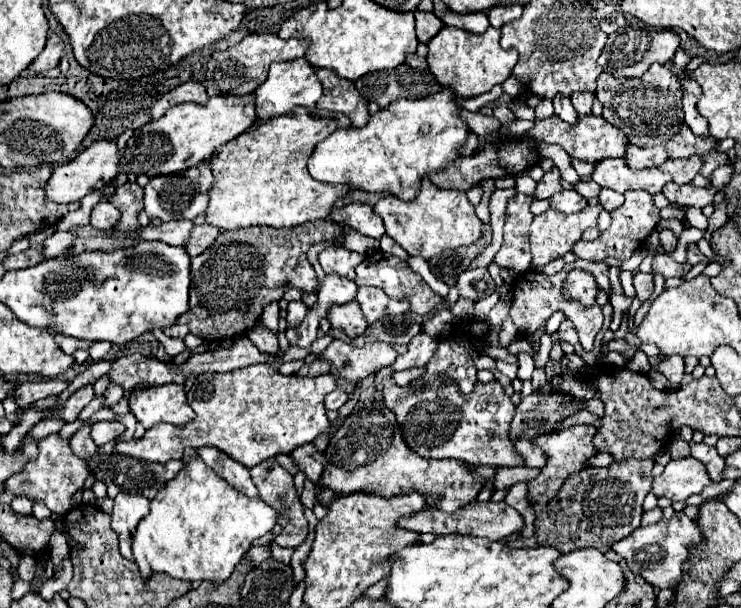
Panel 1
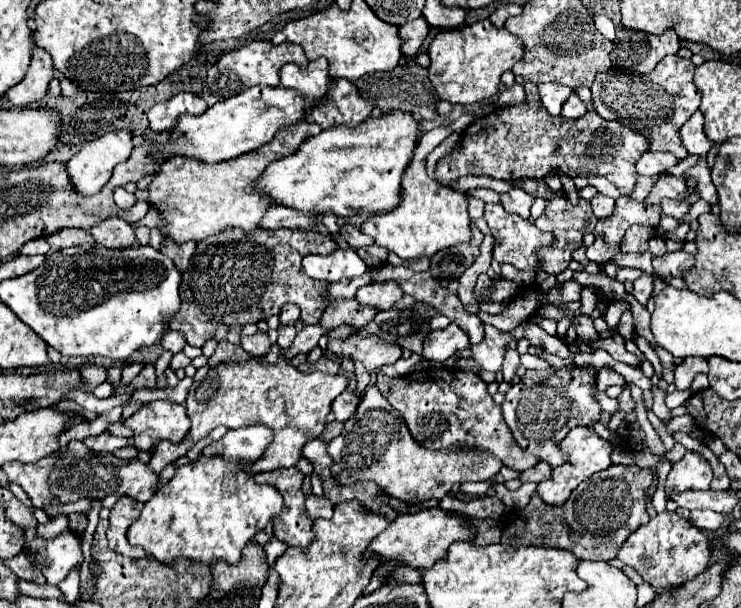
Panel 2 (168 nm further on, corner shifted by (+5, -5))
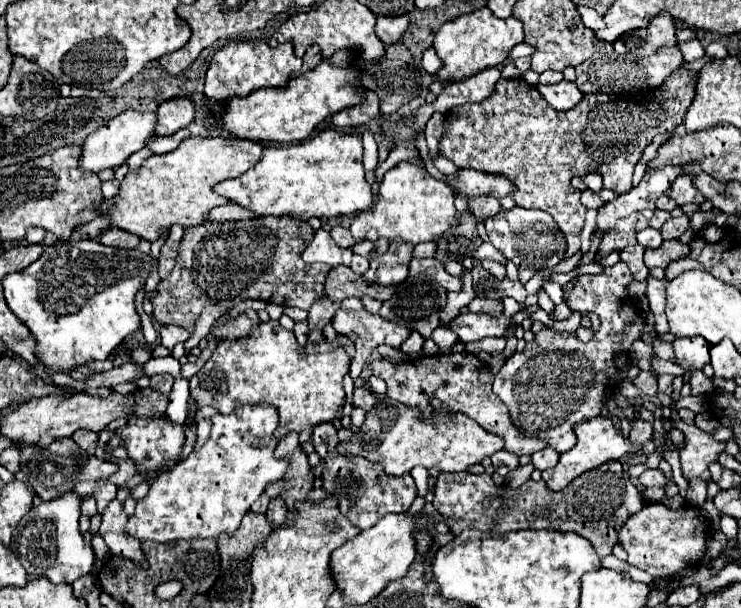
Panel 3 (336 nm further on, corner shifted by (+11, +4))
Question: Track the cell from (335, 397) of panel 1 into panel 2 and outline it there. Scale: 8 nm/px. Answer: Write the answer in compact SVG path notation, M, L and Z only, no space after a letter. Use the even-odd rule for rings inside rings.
M344 391L340 393L334 403L332 403L332 413L338 421L346 421L346 417L352 417L354 411L356 411L356 405L358 405L360 397L352 391Z

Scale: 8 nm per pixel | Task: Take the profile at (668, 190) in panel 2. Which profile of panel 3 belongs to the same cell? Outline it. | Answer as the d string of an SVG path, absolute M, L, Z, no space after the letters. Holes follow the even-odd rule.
M678 176L668 192L668 196L672 200L676 200L678 204L686 204L686 202L696 202L696 204L702 204L706 198L696 190L694 182L690 176Z

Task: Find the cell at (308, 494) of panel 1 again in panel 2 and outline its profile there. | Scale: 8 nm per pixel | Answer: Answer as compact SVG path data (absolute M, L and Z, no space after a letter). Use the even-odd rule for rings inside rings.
M306 495L306 511L310 515L310 519L318 519L318 517L324 517L324 519L330 519L332 517L332 503L326 499L326 497L316 497L316 495Z

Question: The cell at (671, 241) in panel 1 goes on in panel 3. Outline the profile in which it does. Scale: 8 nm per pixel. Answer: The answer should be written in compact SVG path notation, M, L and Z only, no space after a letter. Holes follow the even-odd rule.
M646 228L642 232L638 232L638 244L642 244L644 248L658 248L662 244L662 236L660 230L654 228Z

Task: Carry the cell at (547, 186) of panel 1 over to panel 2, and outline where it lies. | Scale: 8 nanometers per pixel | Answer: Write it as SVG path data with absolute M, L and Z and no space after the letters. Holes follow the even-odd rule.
M512 187L508 193L504 193L502 195L502 205L504 205L504 209L508 211L508 213L516 213L516 215L520 215L520 217L524 217L524 219L528 219L530 217L530 207L534 205L534 195L530 195L530 193L526 193L524 189L518 189L518 187Z

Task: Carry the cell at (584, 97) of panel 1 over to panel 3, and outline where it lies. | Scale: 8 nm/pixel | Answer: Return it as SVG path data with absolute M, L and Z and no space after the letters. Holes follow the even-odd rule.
M562 80L560 84L552 84L552 86L538 84L536 88L542 94L542 98L554 110L564 110L566 112L566 110L574 108L580 102L580 98L582 98L582 92L578 90L578 86L574 82L568 82L568 80Z

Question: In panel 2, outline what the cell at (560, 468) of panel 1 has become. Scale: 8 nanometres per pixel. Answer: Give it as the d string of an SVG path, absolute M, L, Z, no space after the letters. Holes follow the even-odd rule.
M574 427L566 435L566 439L562 439L558 443L558 447L562 449L562 453L568 455L566 463L562 463L560 467L556 467L552 471L552 477L546 479L546 481L542 481L542 483L538 483L538 489L536 489L536 493L542 497L542 501L546 505L562 505L570 497L572 489L576 489L584 479L588 479L590 475L594 475L594 473L610 467L612 445L606 439L598 437L590 427Z

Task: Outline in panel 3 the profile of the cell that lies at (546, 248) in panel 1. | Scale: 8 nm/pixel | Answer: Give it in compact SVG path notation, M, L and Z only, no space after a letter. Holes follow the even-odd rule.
M682 64L676 72L672 72L672 76L668 76L668 82L662 84L660 88L654 88L650 96L632 98L604 92L584 94L574 108L558 112L552 106L548 106L542 100L536 86L524 82L524 78L512 78L512 80L500 78L494 88L494 94L484 102L466 102L446 112L444 132L438 148L440 154L452 160L458 168L472 168L488 174L508 176L508 180L512 180L514 184L512 198L516 206L546 210L556 220L556 224L566 236L568 242L566 258L570 258L580 250L580 230L584 226L584 214L586 214L586 208L580 202L581 191L574 190L570 180L574 176L584 176L590 170L598 170L604 178L606 188L614 190L616 194L628 192L632 188L634 166L642 158L644 148L654 140L656 134L674 132L684 122L684 114L694 100L696 84L698 84L698 72Z

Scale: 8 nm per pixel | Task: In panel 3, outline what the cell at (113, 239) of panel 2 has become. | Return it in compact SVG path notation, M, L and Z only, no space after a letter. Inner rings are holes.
M110 228L110 230L102 232L100 242L104 246L114 246L114 248L136 248L140 244L140 238L132 236L130 232L118 230L118 228Z

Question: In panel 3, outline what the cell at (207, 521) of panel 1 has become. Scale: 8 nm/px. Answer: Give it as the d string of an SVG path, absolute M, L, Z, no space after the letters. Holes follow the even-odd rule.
M244 404L244 406L236 408L236 412L232 412L232 414L216 414L216 416L212 416L212 430L210 430L208 442L206 442L202 448L194 450L194 452L192 452L186 460L182 460L178 466L174 466L172 470L160 474L156 480L150 482L148 494L146 494L142 500L138 500L136 512L134 512L134 514L128 518L128 522L126 522L126 534L134 536L134 538L138 538L138 540L152 540L152 542L194 540L194 538L218 538L218 534L230 534L230 536L232 536L232 534L238 530L244 514L246 514L246 512L250 510L250 506L260 498L260 494L264 492L264 488L266 488L270 482L280 480L280 478L284 476L286 468L288 468L288 460L274 456L274 450L276 450L276 446L278 446L278 440L274 438L276 426L278 426L278 412L276 412L276 408L272 408L270 404Z

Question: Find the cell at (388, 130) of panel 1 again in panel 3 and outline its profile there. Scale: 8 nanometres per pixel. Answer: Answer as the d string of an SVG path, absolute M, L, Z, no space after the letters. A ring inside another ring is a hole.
M322 130L294 146L266 146L262 158L242 176L216 184L214 192L232 204L248 208L254 216L294 216L300 220L354 214L374 204L374 194L364 178L362 138Z

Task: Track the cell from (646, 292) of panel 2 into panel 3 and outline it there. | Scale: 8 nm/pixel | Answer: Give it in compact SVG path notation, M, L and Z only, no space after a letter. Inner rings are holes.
M640 244L626 246L620 250L620 260L624 264L628 264L634 280L646 280L648 278L648 268L646 268L642 256L644 256L644 246L640 246Z

